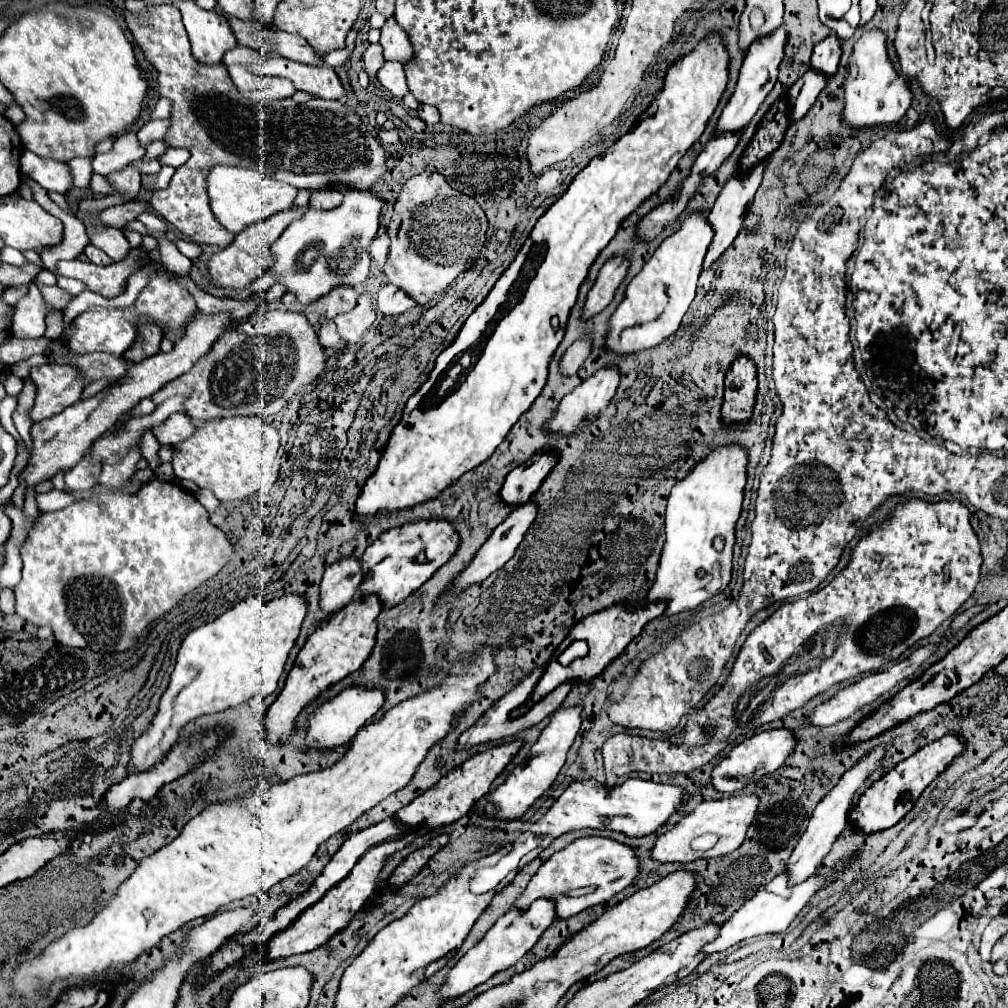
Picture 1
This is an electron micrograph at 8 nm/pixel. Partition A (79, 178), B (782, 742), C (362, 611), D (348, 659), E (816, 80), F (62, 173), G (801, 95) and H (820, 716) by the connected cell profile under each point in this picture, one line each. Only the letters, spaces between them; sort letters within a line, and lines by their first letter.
A
B
C D
E G
F
H

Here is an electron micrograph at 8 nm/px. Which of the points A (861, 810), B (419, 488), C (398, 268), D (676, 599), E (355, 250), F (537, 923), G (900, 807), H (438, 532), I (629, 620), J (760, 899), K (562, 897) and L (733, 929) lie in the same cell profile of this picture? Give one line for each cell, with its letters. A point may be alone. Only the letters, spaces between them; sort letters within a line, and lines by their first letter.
A G
B
C
D
E
F
H
I
J L
K

